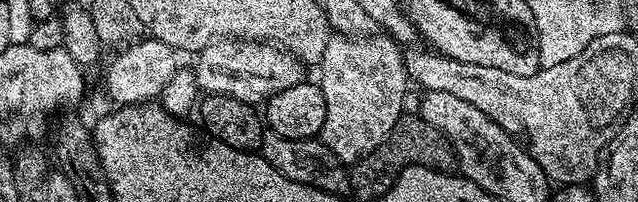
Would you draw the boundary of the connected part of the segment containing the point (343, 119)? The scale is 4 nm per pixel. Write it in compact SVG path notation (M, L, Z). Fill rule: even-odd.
M369 33L362 36L332 34L329 45L318 64L317 82L325 97L325 125L321 138L326 147L345 165L353 165L368 155L392 131L393 125L403 115L404 97L409 93L409 76L402 48L385 33Z

